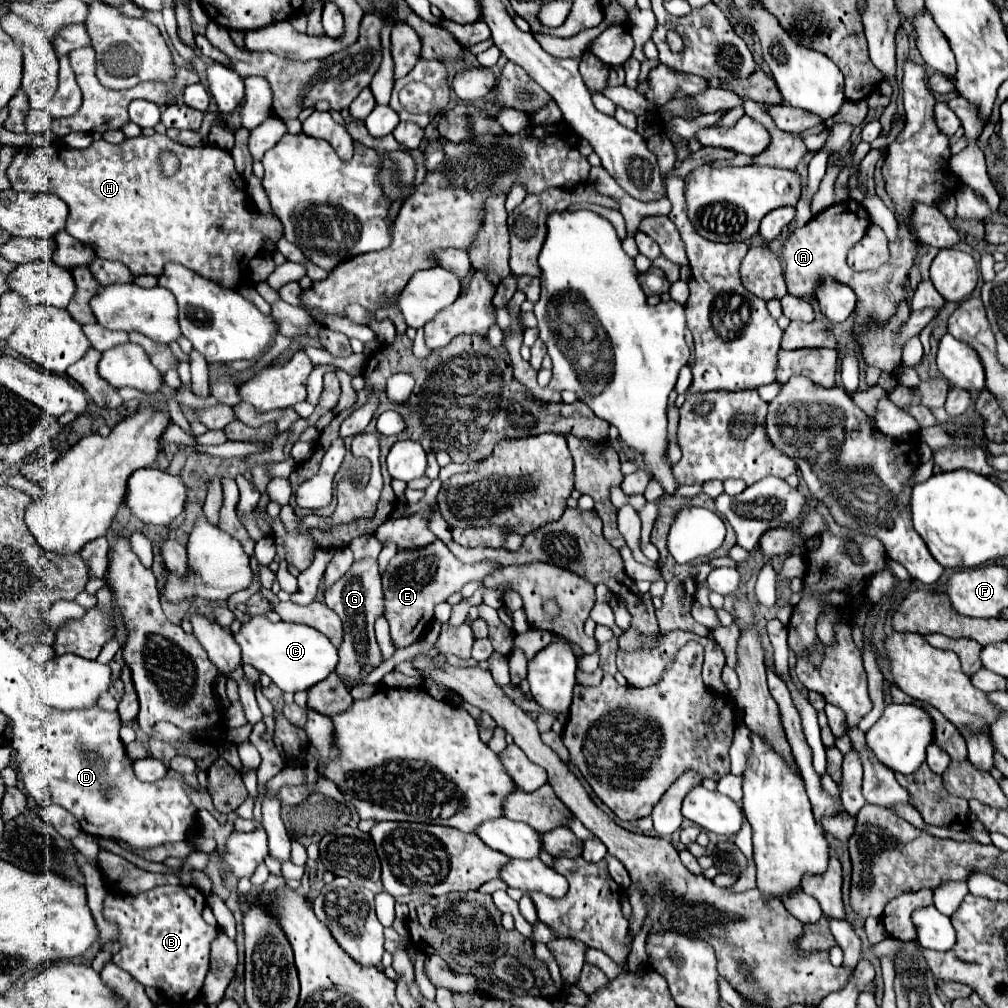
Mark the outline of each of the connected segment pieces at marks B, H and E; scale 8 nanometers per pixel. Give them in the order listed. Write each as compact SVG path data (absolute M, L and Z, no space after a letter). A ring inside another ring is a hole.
M157 886L139 896L109 892L103 902L103 918L117 924L117 942L121 944L113 962L173 1002L195 1000L209 972L211 942L219 934L217 926L209 926L201 918L203 908L205 896L195 886Z
M165 134L127 138L123 144L109 144L105 140L93 142L85 150L73 150L65 146L43 148L13 148L13 160L7 168L11 188L21 192L51 192L69 206L69 218L65 232L79 242L91 246L99 258L123 262L133 274L159 276L167 262L179 262L211 280L235 288L247 274L249 260L263 250L265 242L273 246L283 238L283 226L271 212L257 210L247 192L245 180L235 170L233 158L227 150L205 144L185 146L173 142ZM171 150L177 154L181 168L175 176L165 178L159 172L159 152Z
M435 540L423 548L409 548L397 550L397 554L389 560L387 570L383 574L383 594L385 594L385 612L383 616L391 628L391 640L395 648L409 646L415 642L427 624L433 620L433 608L445 602L453 592L461 592L461 588L471 580L483 580L487 574L493 574L499 566L481 562L477 566L467 566L459 562L451 550L441 542Z

